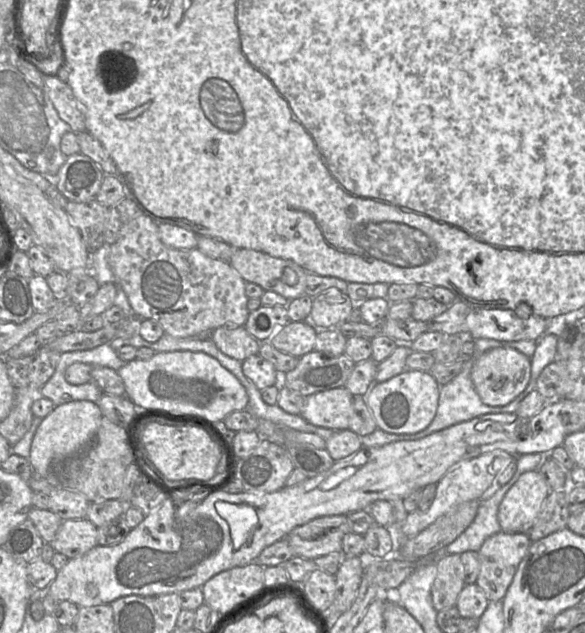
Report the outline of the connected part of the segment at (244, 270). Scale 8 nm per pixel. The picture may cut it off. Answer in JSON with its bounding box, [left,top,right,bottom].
[229,249,307,300]

